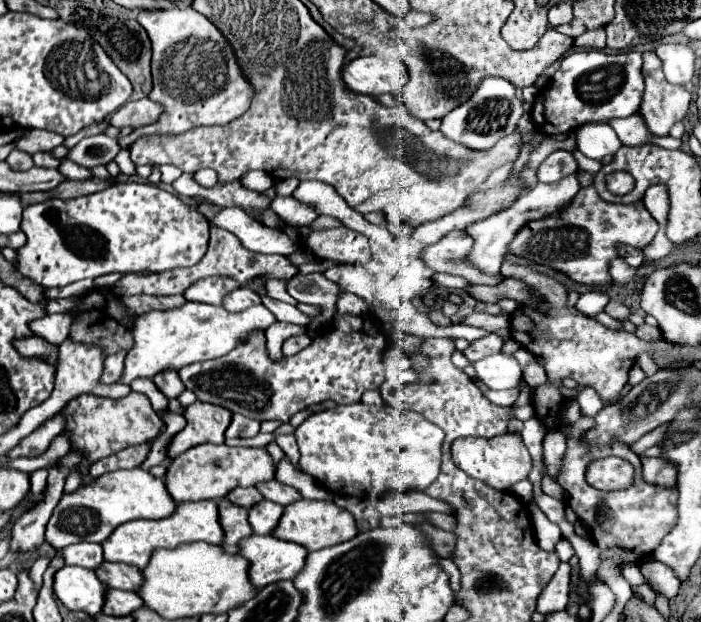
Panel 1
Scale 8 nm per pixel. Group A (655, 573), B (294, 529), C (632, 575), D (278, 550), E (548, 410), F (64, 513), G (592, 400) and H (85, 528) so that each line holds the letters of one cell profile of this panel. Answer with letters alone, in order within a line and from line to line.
A
B
C
D
E
F H
G

